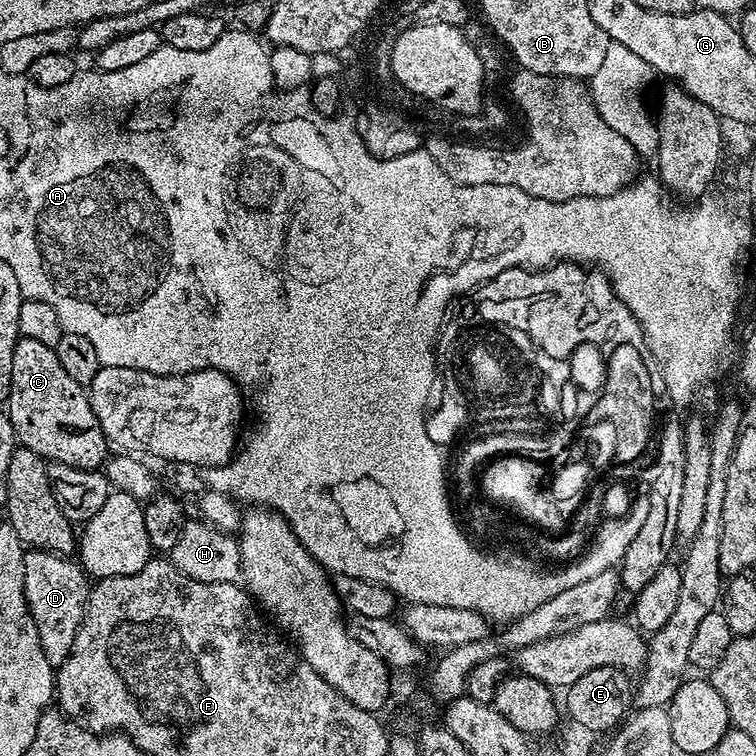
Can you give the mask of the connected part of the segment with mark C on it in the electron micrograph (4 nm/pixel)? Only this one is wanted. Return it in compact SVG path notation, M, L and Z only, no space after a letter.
M34 338L17 339L14 346L12 385L8 391L6 411L16 431L17 441L23 447L34 450L34 454L43 456L45 461L57 460L75 468L99 469L109 459L110 441L105 438L102 426L92 409L92 403L88 401L85 385L74 382L74 378L66 374L62 362L58 362L55 348L42 346L42 342L34 342Z

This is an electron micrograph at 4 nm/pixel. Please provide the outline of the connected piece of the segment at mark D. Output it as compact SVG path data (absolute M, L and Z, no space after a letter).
M28 550L24 553L24 593L30 614L34 618L34 626L38 626L38 642L42 646L42 654L53 666L58 666L70 654L74 646L76 632L84 621L84 610L88 603L90 580L83 568L75 559L59 552L47 550Z

